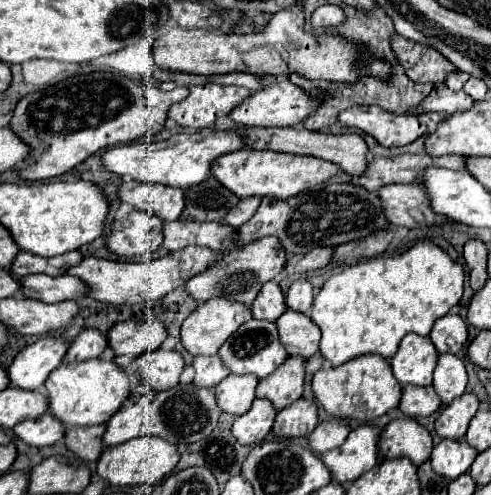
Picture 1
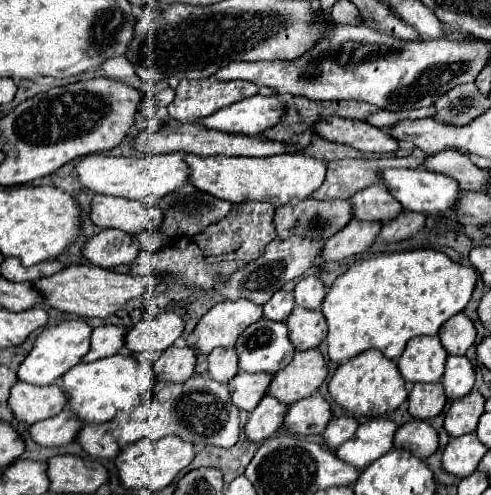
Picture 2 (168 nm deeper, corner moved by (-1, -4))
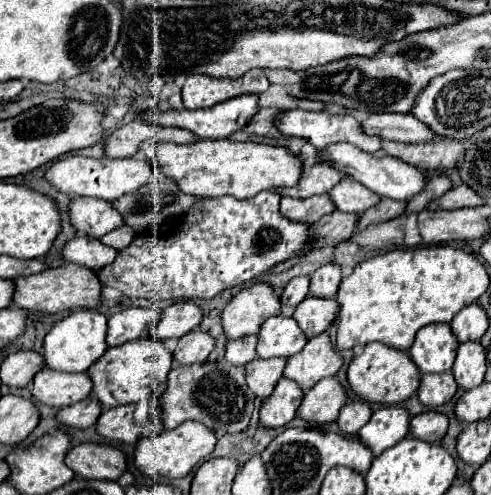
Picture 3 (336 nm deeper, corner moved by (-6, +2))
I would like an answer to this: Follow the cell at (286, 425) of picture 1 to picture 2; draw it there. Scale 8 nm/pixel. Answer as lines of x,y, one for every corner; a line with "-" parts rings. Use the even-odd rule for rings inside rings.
309,395
293,403
285,417
285,429
291,435
317,435
323,433
331,419
331,405
321,395

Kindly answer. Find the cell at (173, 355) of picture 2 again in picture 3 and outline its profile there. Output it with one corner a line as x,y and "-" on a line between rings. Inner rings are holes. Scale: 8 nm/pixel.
190,331
178,339
178,347
174,349
176,365
194,365
204,363
214,349
214,337
202,331

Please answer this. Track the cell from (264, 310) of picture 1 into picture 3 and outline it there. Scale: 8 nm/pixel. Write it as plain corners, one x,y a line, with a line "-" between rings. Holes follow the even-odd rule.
294,277
282,291
280,295
280,303
282,305
290,305
296,307
298,303
302,303
308,297
308,277

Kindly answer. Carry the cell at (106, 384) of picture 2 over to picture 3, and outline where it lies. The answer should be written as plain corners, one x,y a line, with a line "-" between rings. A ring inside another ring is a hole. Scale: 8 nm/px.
136,339
118,347
108,347
100,359
86,371
92,379
92,393
102,405
102,409
120,407
128,403
140,403
156,391
160,395
166,389
166,375
172,365
172,353
168,353
162,341
152,339

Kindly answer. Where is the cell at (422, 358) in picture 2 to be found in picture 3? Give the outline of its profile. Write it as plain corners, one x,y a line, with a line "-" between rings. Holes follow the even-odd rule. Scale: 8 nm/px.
426,325
416,333
410,357
420,373
444,373
452,369
458,341
450,325

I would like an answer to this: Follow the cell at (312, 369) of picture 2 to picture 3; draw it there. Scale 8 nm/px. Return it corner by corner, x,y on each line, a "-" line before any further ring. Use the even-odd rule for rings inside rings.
328,333
312,337
306,347
290,357
284,369
284,377
298,383
302,391
314,387
320,379
336,375
342,367
342,357
332,349

